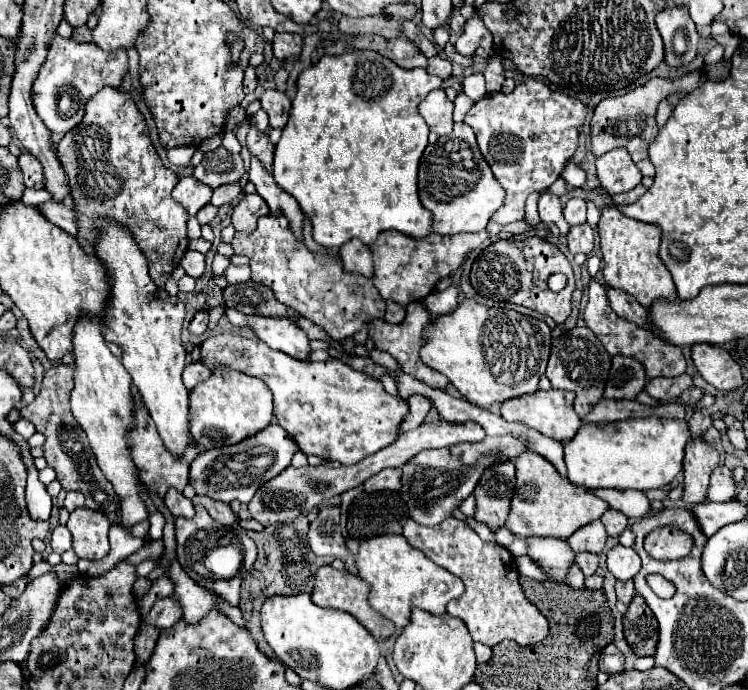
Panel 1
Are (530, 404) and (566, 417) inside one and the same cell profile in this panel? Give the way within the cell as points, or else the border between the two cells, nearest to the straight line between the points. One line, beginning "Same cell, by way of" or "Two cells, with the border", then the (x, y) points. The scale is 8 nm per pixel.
Same cell, by way of (548, 410)

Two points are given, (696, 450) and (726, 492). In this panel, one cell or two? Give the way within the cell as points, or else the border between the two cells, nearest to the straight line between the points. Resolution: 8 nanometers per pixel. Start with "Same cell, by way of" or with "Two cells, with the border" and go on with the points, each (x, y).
Two cells, with the border (708, 500), (710, 478), (712, 477), (713, 471), (718, 467), (718, 464), (722, 463)

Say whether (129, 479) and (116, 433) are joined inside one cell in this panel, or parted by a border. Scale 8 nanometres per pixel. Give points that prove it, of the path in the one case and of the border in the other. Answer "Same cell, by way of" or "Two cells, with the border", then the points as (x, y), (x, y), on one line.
Same cell, by way of (111, 458)

